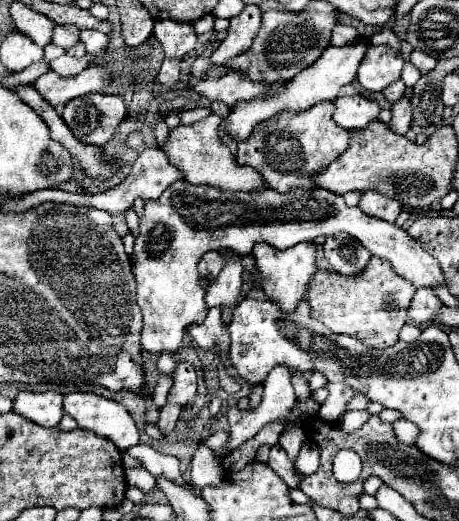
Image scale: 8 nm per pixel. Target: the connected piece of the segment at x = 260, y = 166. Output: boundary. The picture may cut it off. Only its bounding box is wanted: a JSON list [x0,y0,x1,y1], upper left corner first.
[236,102,348,192]

